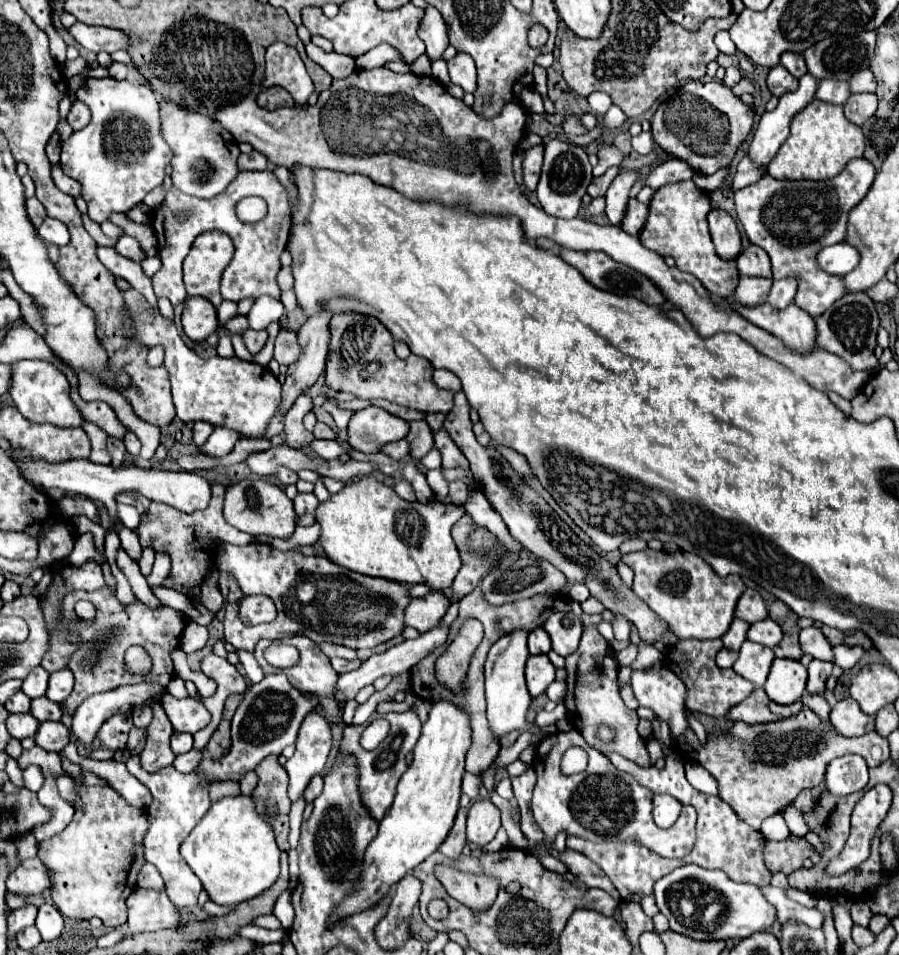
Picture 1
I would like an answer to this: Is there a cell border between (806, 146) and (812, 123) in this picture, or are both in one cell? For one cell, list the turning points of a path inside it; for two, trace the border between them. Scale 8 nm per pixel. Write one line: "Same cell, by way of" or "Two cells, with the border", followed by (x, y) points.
Same cell, by way of (810, 135)

